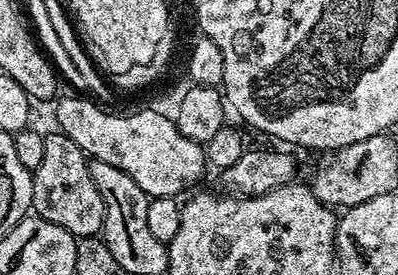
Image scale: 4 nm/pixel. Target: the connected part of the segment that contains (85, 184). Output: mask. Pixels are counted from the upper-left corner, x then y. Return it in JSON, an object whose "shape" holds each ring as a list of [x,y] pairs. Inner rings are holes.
{"shape":[[[60,132],[46,133],[43,160],[32,175],[31,210],[36,217],[51,220],[51,224],[59,224],[59,228],[67,228],[67,232],[71,232],[76,239],[92,238],[102,233],[105,225],[103,196],[99,196],[99,188],[95,188],[95,180],[91,180],[89,158],[79,144],[75,144],[75,140]]]}

